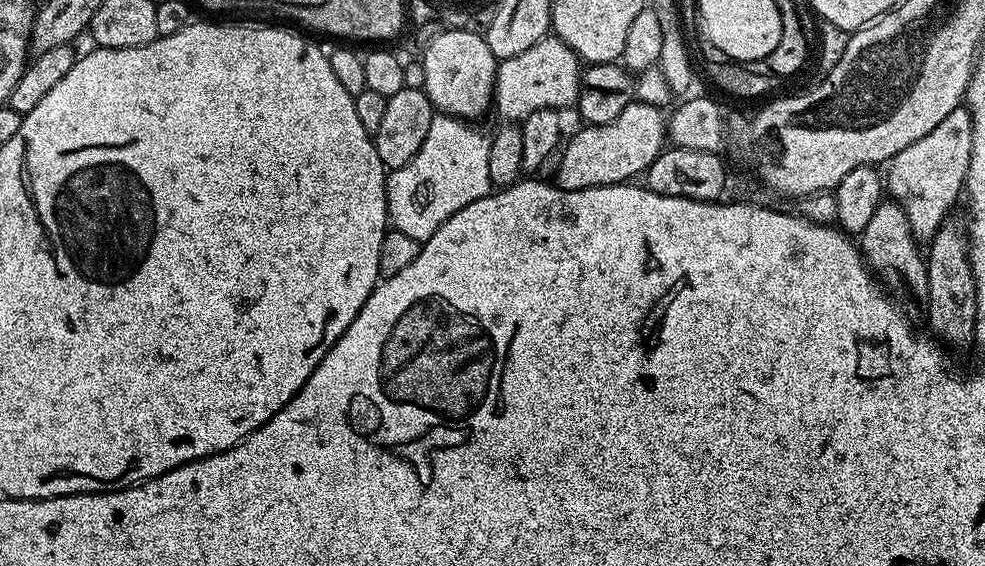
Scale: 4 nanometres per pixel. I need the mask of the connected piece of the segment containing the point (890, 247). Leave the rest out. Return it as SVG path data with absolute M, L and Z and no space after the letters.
M891 198L882 199L866 228L858 233L858 247L873 273L884 275L888 280L897 280L914 299L927 301L928 261L921 241L912 232L903 204L897 204Z

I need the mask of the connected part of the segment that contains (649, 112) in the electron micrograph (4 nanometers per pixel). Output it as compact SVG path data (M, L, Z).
M633 102L626 106L626 110L622 110L622 114L618 114L618 118L614 118L614 122L580 126L569 140L567 137L563 145L562 155L559 157L560 165L557 166L554 177L556 187L562 190L590 190L598 186L632 182L643 177L654 162L654 158L658 158L658 154L666 147L668 126L666 116L660 112L663 111L657 105Z

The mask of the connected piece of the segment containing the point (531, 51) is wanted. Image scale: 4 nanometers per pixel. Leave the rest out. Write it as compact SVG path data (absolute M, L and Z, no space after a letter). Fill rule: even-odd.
M547 34L535 42L528 50L522 51L512 58L499 61L496 70L495 111L504 115L508 122L522 122L534 110L555 108L571 109L580 99L582 87L582 61L566 42L562 42L555 34Z

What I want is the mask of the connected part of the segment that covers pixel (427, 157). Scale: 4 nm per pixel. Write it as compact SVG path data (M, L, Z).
M433 115L426 142L422 142L422 150L418 150L418 154L410 158L406 167L393 168L387 173L388 219L395 231L410 234L410 238L421 242L429 240L450 217L458 214L458 210L470 206L470 202L478 198L489 195L493 187L488 177L490 166L487 159L476 160L476 132L472 128L475 127L454 116Z

